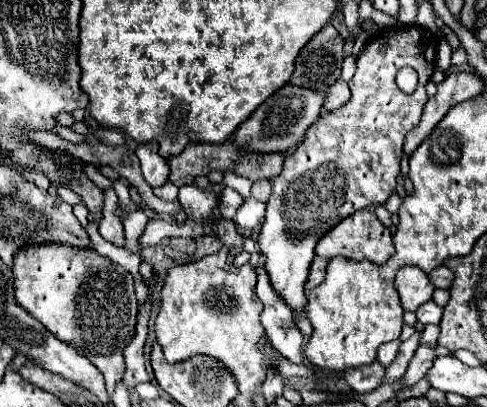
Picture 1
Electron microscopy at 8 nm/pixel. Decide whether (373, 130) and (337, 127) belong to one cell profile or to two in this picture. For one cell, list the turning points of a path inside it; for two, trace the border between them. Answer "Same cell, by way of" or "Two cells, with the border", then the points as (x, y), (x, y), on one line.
Same cell, by way of (355, 122)

